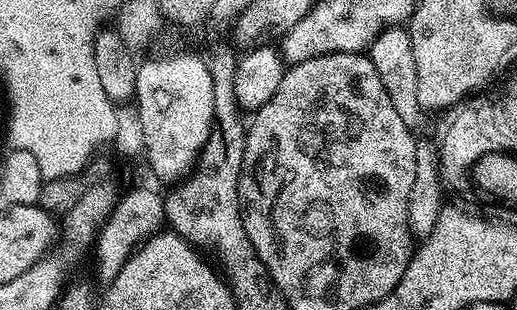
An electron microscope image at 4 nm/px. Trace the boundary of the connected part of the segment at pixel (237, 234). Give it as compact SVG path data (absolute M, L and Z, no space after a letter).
M205 144L193 171L184 177L189 183L189 188L178 183L174 192L165 196L165 224L183 237L190 246L216 261L226 281L231 278L233 264L237 268L243 262L247 264L249 260L261 261L259 254L255 254L255 246L251 246L251 238L247 238L247 230L241 217L241 202L237 194L241 177L240 161L244 156L245 144Z

